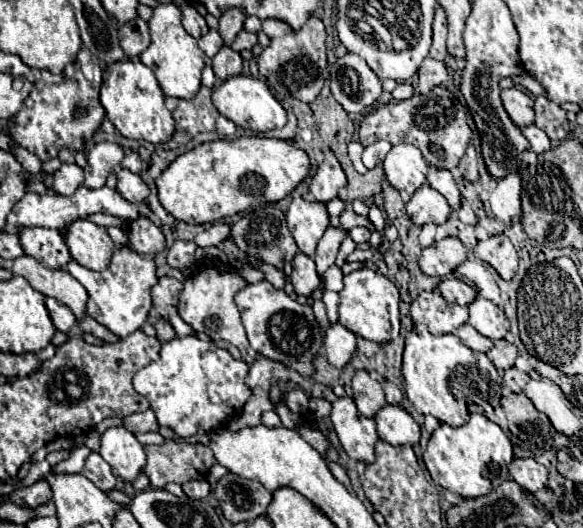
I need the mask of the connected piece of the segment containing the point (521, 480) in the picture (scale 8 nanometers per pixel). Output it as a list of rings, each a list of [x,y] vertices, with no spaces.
[[[513,459],[513,463],[509,465],[509,473],[529,493],[545,489],[549,479],[549,471],[535,459]]]

